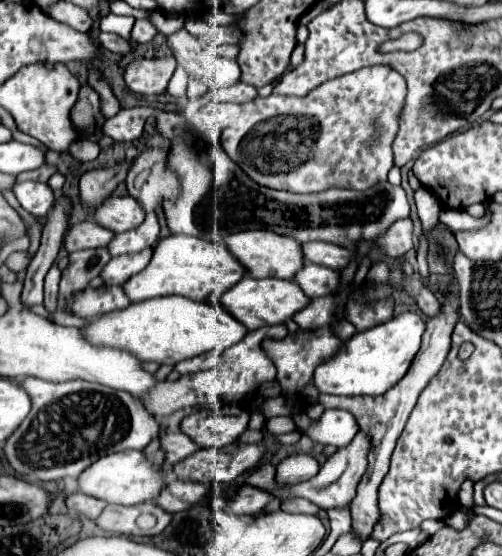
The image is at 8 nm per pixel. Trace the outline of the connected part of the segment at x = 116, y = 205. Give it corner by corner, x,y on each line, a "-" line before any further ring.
110,196
104,200
98,208
92,210
90,218
102,228
112,230
114,234
120,234
124,230
136,228
144,220
144,210
140,210
140,204
132,200
130,196

